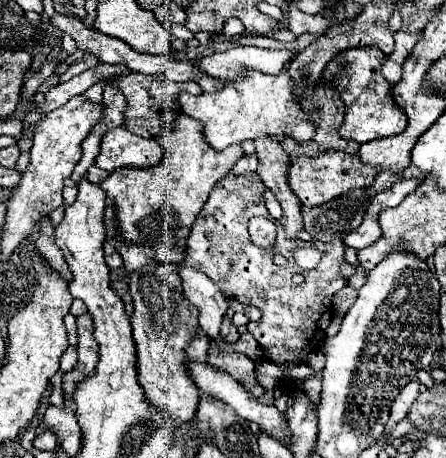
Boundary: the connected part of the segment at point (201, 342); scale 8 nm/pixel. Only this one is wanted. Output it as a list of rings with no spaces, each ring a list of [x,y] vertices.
[[[198,328],[196,336],[186,346],[186,356],[192,360],[206,360],[206,354],[208,354],[208,338],[206,338],[204,330]]]

